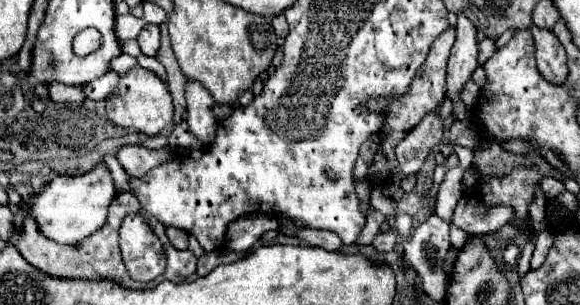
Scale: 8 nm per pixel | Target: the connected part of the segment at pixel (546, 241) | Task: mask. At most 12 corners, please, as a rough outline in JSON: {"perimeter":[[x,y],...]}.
{"perimeter":[[541,231],[531,235],[535,251],[531,269],[543,263],[547,251],[551,249],[553,233]]}

